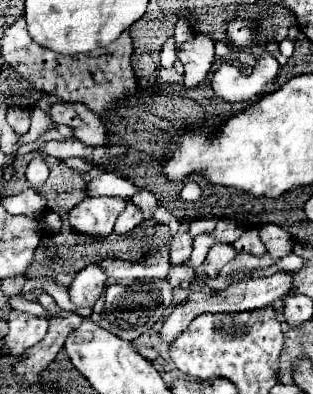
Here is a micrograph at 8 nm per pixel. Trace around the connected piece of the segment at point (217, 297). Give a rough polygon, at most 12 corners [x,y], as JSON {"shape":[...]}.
{"shape":[[287,272],[189,292],[163,322],[165,344],[207,312],[267,306],[291,288]]}

